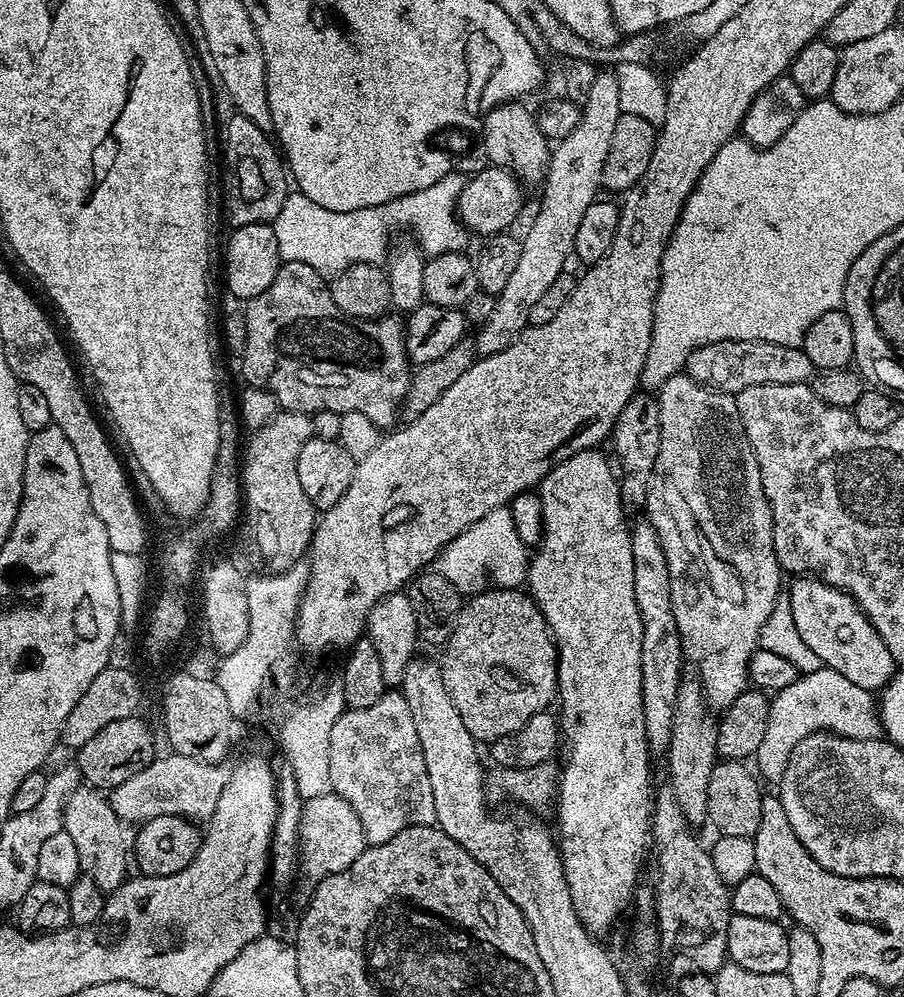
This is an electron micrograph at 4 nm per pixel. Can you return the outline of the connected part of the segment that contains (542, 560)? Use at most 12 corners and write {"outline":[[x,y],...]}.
{"outline":[[600,450],[538,485],[558,847],[586,931],[650,844],[642,618]]}

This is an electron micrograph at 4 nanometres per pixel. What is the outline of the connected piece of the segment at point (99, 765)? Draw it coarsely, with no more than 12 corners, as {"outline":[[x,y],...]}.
{"outline":[[139,715],[110,722],[75,749],[97,790],[122,786],[157,755]]}

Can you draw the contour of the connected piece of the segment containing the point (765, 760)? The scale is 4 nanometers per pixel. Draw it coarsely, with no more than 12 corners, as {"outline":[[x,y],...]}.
{"outline":[[833,668],[770,698],[754,764],[778,784],[794,746],[883,733],[873,696]]}

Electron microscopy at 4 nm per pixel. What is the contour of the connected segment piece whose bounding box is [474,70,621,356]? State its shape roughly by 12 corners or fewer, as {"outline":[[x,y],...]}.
{"outline":[[597,71],[578,126],[551,149],[518,266],[479,325],[480,356],[529,327],[598,199],[621,114]]}

